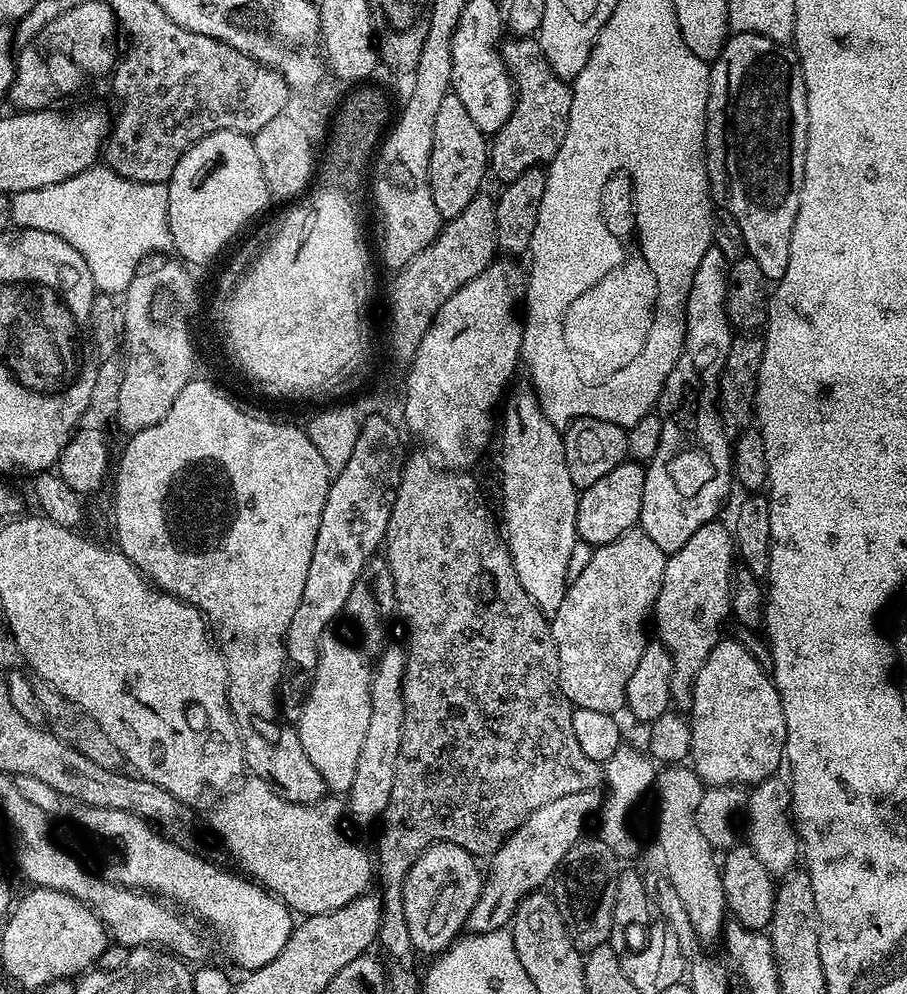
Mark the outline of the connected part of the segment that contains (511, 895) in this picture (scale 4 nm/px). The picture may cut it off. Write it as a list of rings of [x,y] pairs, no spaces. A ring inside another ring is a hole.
[[[597,789],[568,794],[540,807],[514,834],[508,836],[499,850],[493,852],[490,857],[492,865],[486,868],[480,897],[474,910],[470,910],[468,915],[467,931],[489,932],[508,928],[512,923],[512,916],[516,913],[516,907],[525,896],[543,889],[555,877],[556,867],[583,837],[582,830],[588,818],[593,813],[595,815],[601,806],[602,796]]]

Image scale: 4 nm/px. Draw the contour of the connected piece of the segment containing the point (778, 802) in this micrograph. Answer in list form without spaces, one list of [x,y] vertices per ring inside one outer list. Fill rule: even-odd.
[[[777,774],[755,785],[746,796],[746,816],[747,812],[747,844],[758,854],[758,860],[762,862],[762,866],[766,866],[766,870],[773,878],[787,876],[797,867],[802,856],[800,837],[794,827],[792,790],[789,781],[783,775]]]

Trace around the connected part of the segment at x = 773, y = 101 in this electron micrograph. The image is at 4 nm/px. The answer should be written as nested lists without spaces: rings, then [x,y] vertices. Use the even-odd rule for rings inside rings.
[[[737,32],[729,35],[726,46],[718,59],[711,61],[708,74],[708,129],[704,139],[704,150],[708,153],[708,183],[717,205],[720,204],[727,215],[733,216],[742,226],[742,238],[746,238],[746,254],[758,262],[762,274],[766,274],[769,282],[775,282],[786,274],[786,266],[790,266],[790,238],[794,230],[794,218],[798,214],[798,202],[802,198],[802,182],[806,166],[806,146],[808,145],[808,103],[806,102],[806,82],[802,74],[800,58],[791,47],[775,44],[762,34]]]

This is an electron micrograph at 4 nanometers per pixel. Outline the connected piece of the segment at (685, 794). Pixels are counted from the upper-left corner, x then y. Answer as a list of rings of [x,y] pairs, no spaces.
[[[684,764],[663,767],[657,773],[654,785],[654,797],[658,802],[658,842],[660,852],[664,855],[664,872],[668,875],[665,877],[678,898],[682,898],[686,918],[690,918],[690,926],[700,942],[721,939],[728,907],[722,890],[717,853],[696,825],[697,803],[702,800],[704,789],[700,776]]]

